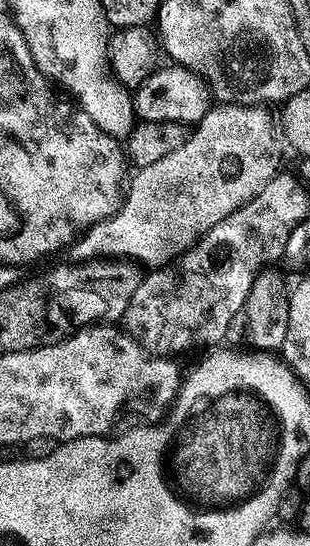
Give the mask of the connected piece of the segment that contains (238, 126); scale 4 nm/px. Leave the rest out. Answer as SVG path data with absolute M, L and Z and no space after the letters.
M219 104L213 106L205 114L205 118L201 118L199 124L194 125L193 131L188 135L187 141L173 154L168 157L160 159L154 163L153 166L145 166L135 172L136 176L130 177L129 183L125 188L125 195L119 209L116 210L112 216L107 220L102 220L87 229L74 244L70 245L69 253L70 259L75 262L94 262L102 261L104 258L110 258L112 261L128 261L138 262L144 269L154 270L156 268L164 268L166 264L171 264L185 255L207 232L213 230L219 222L225 222L225 218L229 218L229 214L233 214L237 210L241 210L241 206L245 206L253 198L257 198L257 194L261 194L261 190L265 190L265 186L274 176L278 176L281 171L279 165L279 142L280 137L275 137L275 130L277 134L277 124L271 121L271 116L264 107L256 106L253 108L246 108L240 104Z

